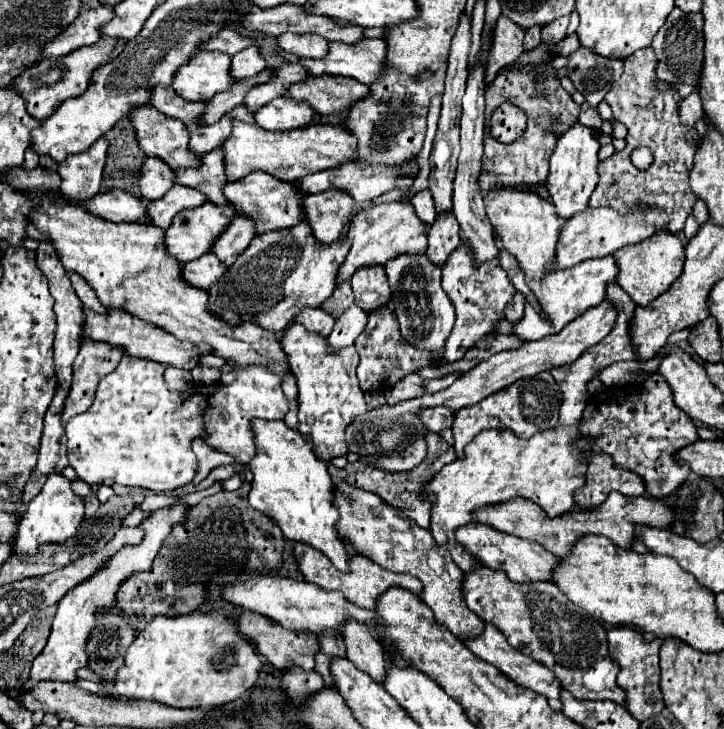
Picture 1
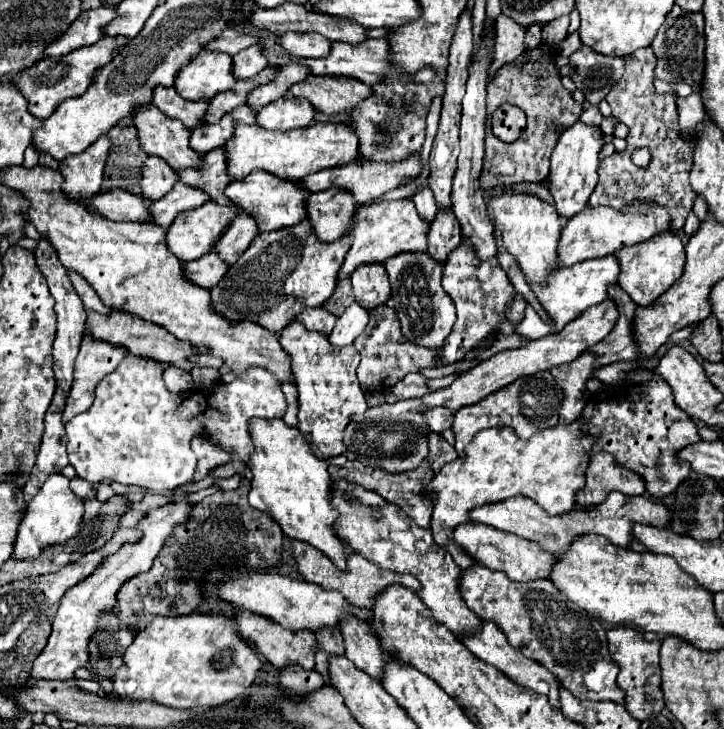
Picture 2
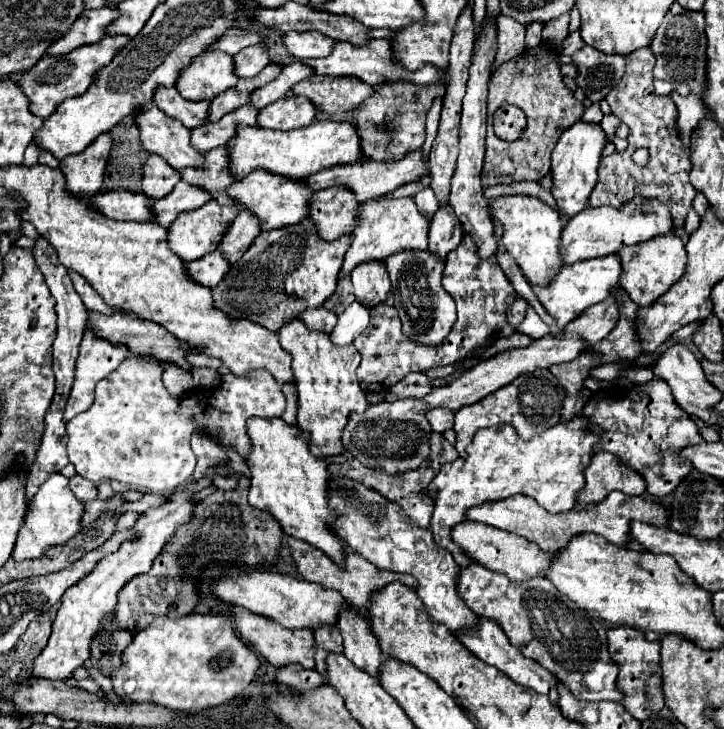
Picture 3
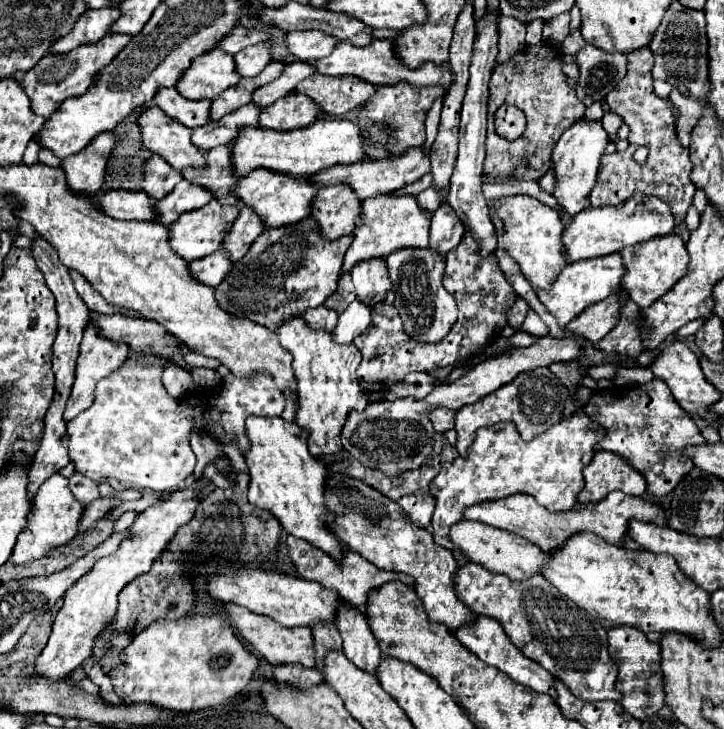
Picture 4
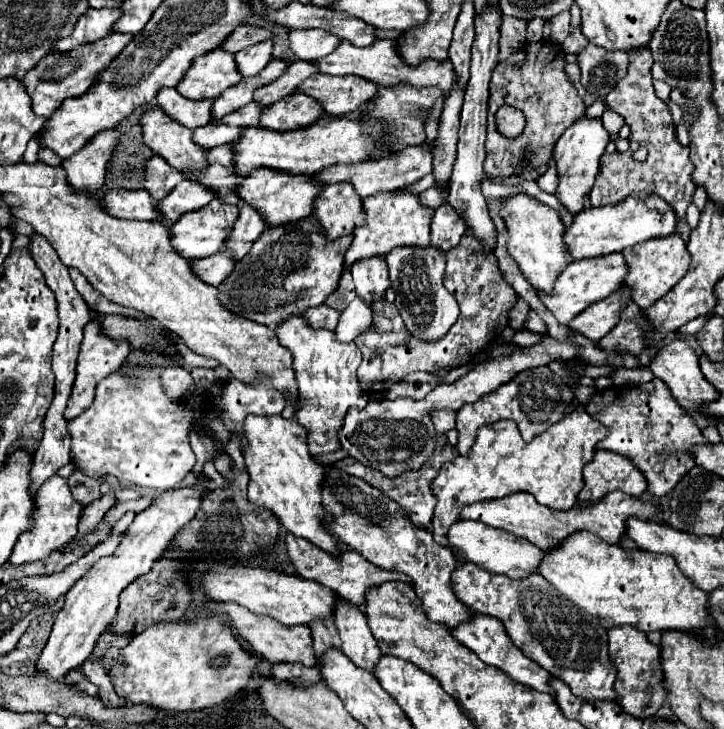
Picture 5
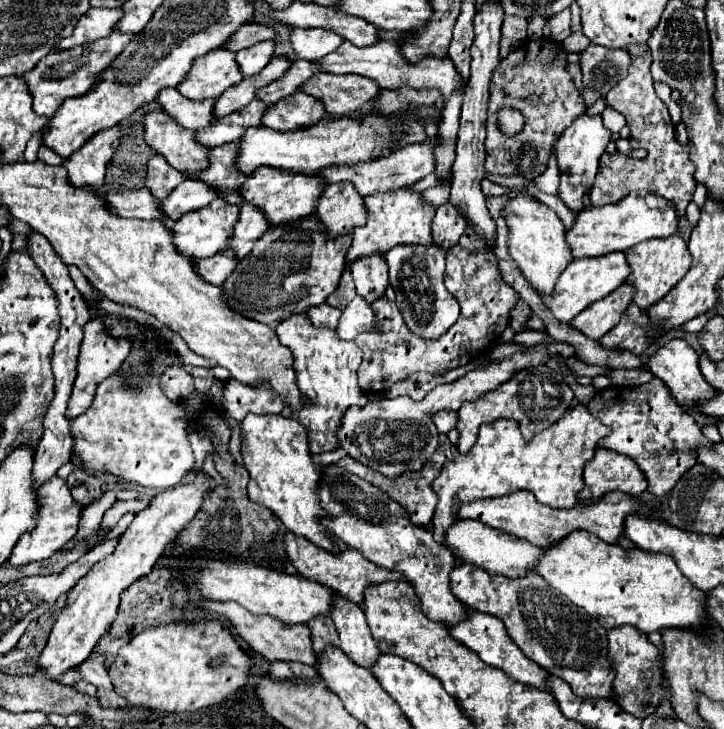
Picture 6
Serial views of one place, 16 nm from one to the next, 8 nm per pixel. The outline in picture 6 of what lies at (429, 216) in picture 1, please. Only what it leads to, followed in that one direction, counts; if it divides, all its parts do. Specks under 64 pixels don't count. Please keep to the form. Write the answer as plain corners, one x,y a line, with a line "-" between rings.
446,184
444,188
428,188
428,190
424,190
422,192
422,200
426,202
426,204
430,204
432,208
438,208
442,202
446,202
448,200
448,190
450,190
450,186

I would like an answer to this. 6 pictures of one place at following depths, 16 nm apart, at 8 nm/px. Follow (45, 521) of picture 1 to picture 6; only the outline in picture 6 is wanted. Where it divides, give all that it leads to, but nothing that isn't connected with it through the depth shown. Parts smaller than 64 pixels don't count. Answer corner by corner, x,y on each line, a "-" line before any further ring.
52,476
44,486
40,486
38,504
42,504
42,506
38,510
36,528
32,532
26,532
26,534
20,536
20,540
16,542
16,548
12,550
12,556
8,558
8,564
22,566
22,564
30,564
30,562
36,562
36,560
44,560
44,558
52,556
52,552
60,550
68,540
72,540
76,536
82,506
72,498
64,478

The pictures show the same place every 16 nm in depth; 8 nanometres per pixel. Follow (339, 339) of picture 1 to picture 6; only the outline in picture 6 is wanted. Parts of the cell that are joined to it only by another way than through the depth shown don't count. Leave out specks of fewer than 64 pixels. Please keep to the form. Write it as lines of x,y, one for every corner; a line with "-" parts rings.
356,296
342,312
336,334
340,340
354,340
358,334
372,332
372,330
376,330
372,306
368,302
364,302
360,296

